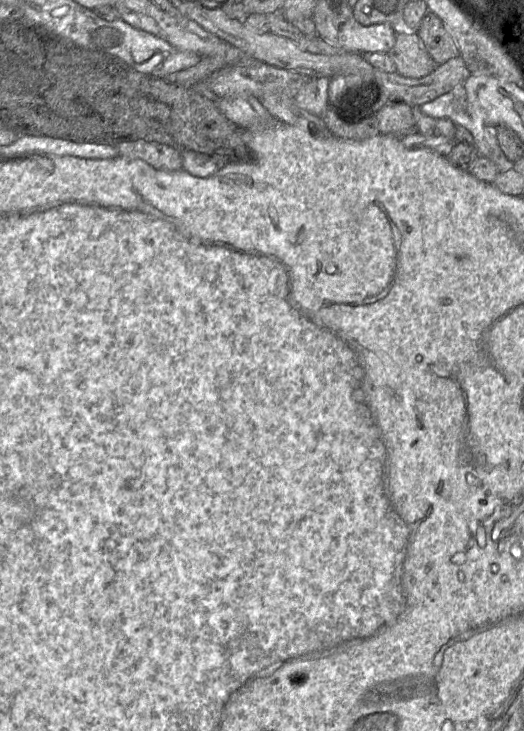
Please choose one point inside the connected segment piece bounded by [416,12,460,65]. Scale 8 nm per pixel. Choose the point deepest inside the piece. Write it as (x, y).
(440, 45)

